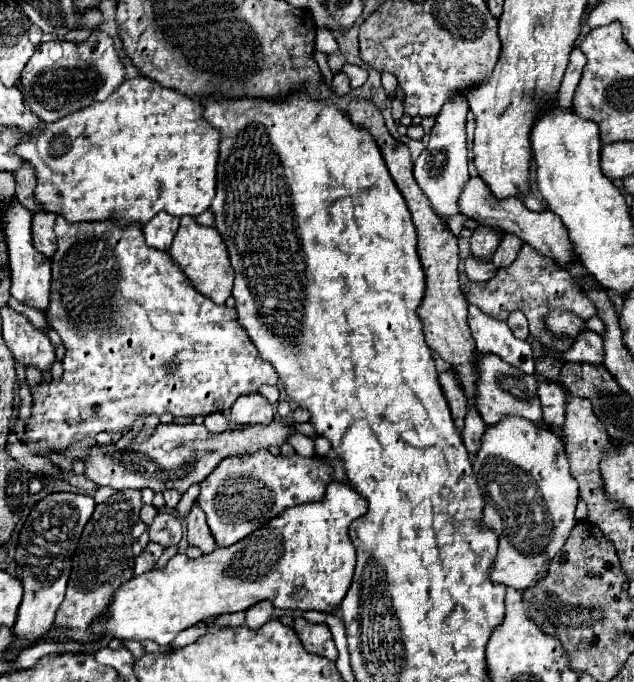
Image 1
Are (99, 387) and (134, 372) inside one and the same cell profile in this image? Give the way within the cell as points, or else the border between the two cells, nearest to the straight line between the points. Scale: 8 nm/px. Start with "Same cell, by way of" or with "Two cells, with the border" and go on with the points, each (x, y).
Same cell, by way of (106, 383)

